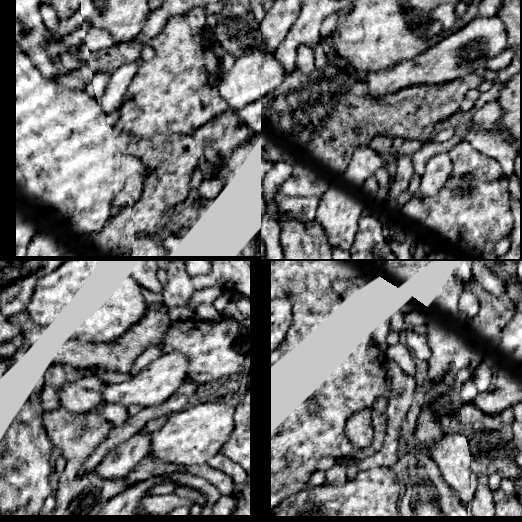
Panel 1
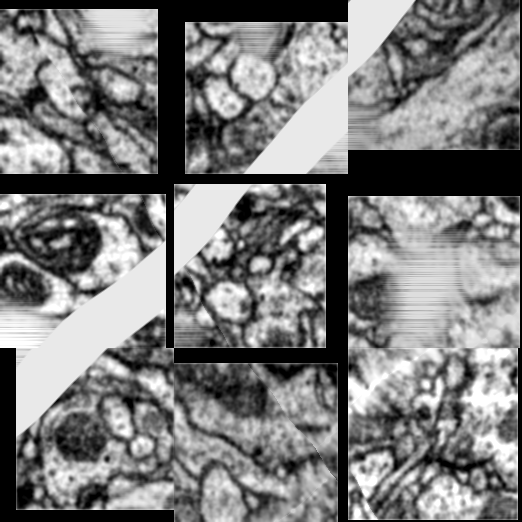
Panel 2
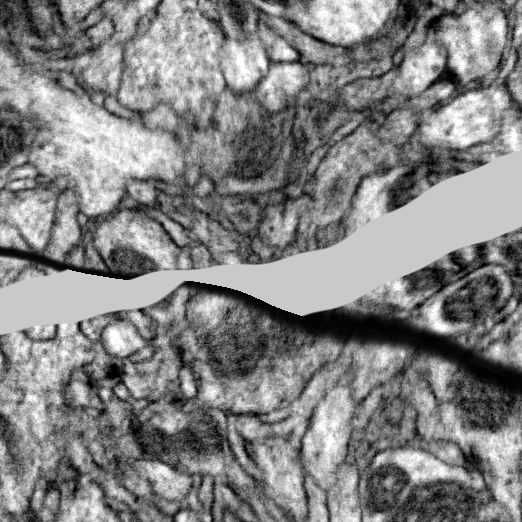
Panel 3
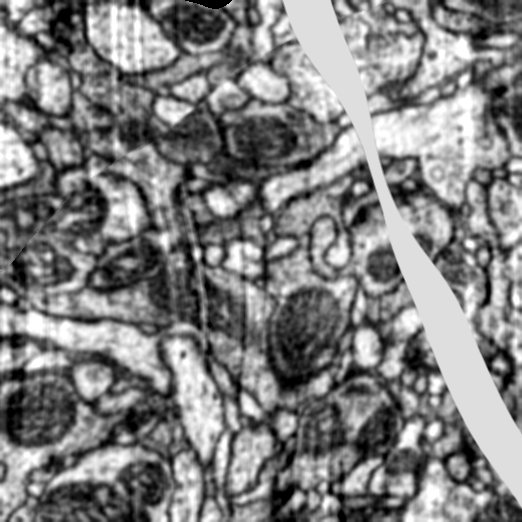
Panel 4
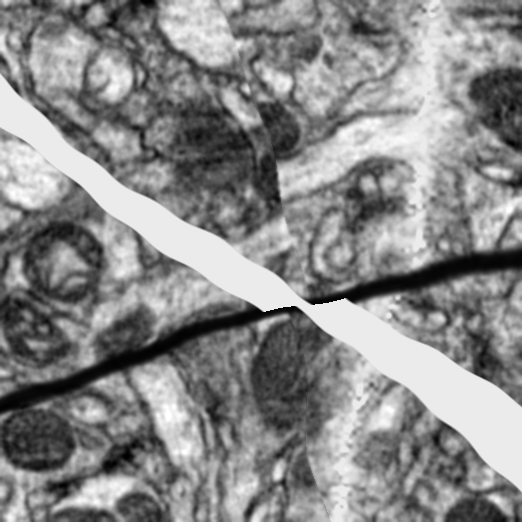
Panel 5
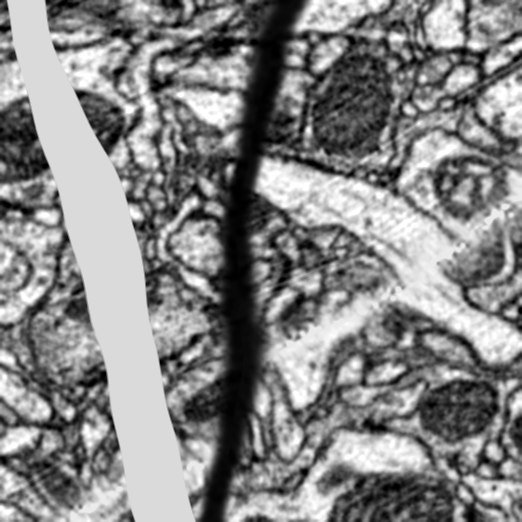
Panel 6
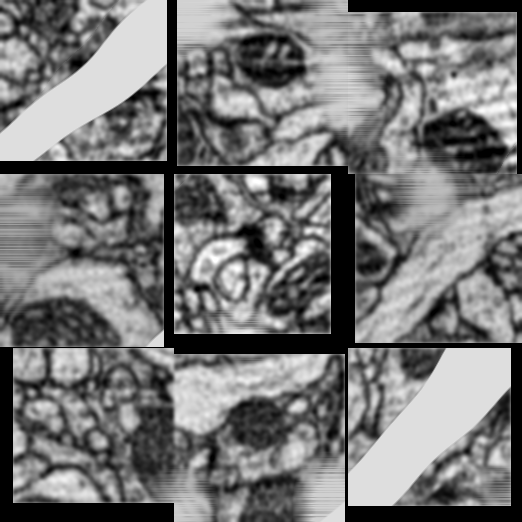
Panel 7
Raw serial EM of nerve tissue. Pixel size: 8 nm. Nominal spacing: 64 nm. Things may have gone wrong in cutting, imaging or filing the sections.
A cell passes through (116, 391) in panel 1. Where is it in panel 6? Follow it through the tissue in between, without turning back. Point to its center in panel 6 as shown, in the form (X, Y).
(444, 26)

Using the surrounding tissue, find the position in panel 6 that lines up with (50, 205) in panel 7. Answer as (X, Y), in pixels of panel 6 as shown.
(428, 373)

